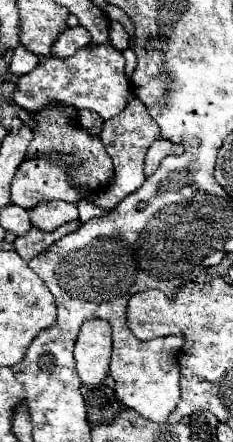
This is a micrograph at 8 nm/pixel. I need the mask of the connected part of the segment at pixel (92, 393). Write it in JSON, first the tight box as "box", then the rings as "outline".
{"box":[82,385,126,425],"outline":[[[82,385],[82,395],[86,401],[90,425],[108,423],[112,417],[116,417],[120,411],[126,409],[124,403],[114,395],[114,391],[108,385],[98,385],[98,387]]]}

